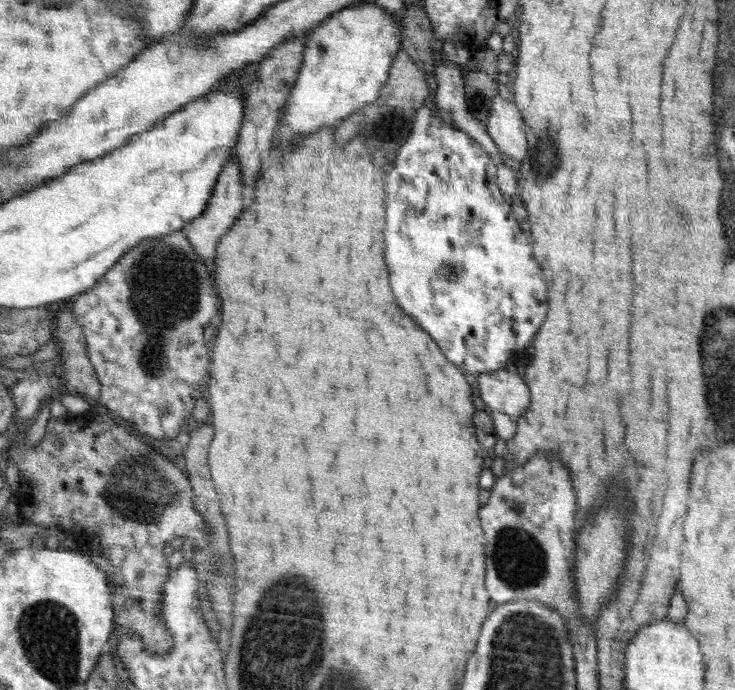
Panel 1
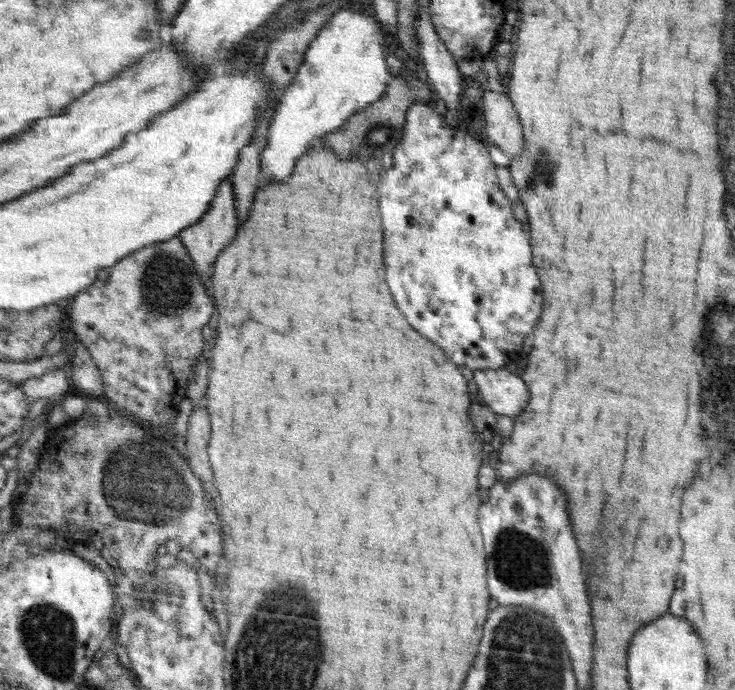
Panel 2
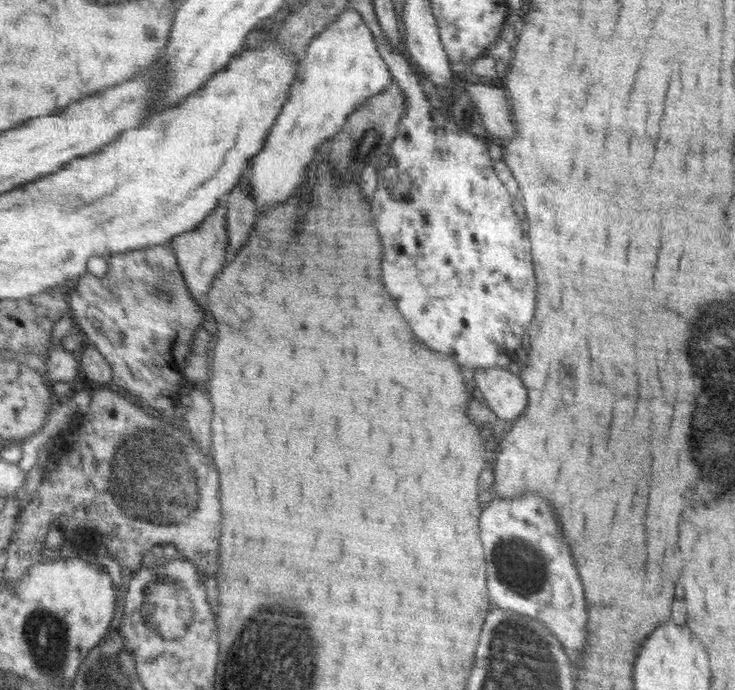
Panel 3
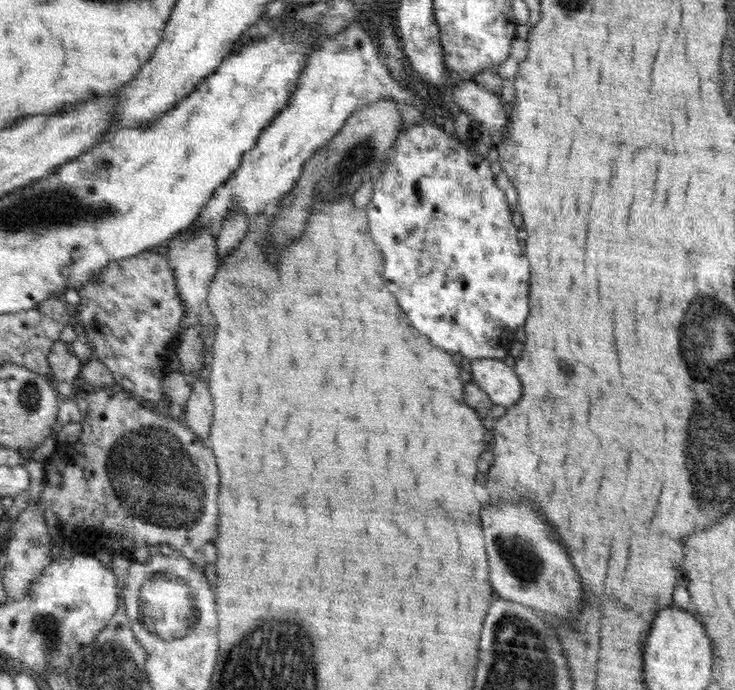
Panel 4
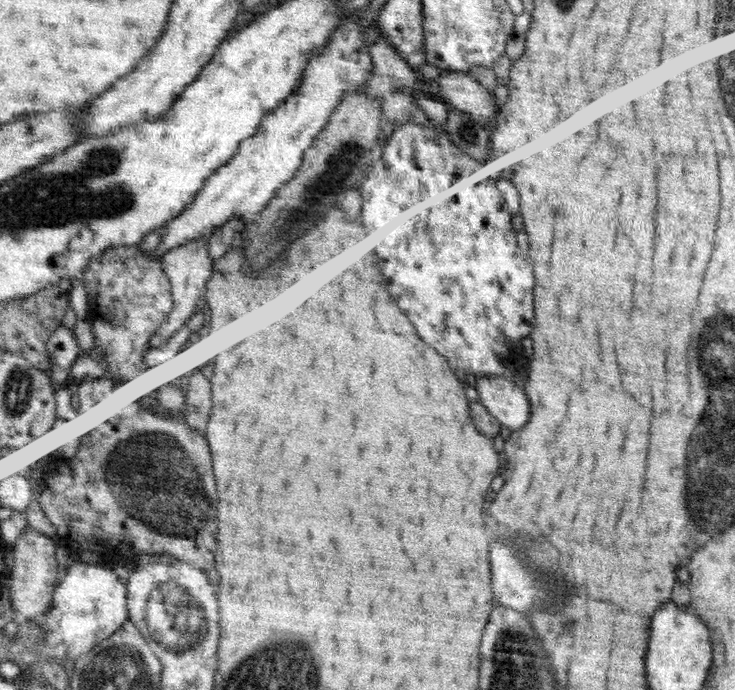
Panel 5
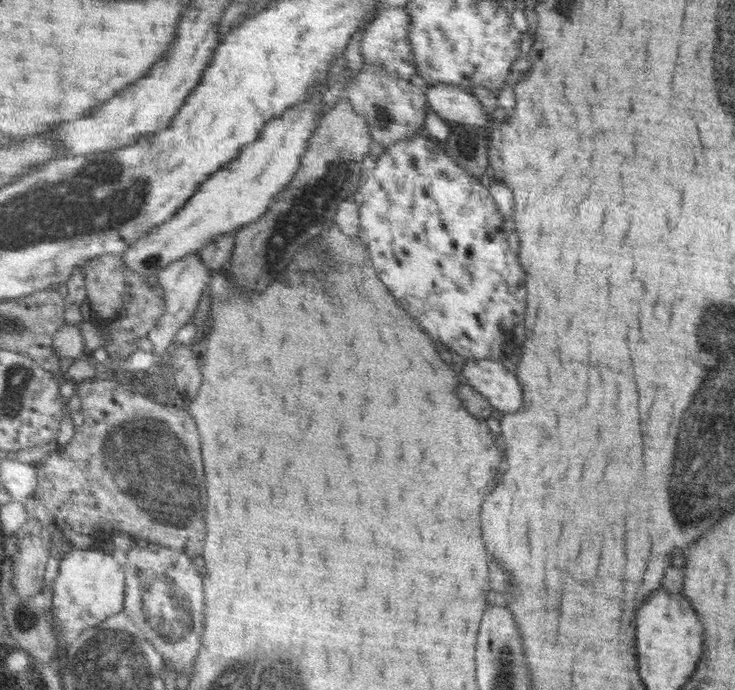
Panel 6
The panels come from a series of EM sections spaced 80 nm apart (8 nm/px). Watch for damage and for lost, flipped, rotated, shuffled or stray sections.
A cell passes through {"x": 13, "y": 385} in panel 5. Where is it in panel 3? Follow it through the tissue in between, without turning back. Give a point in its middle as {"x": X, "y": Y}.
{"x": 10, "y": 400}

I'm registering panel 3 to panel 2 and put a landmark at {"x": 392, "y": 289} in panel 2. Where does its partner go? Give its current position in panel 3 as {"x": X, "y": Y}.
{"x": 392, "y": 293}

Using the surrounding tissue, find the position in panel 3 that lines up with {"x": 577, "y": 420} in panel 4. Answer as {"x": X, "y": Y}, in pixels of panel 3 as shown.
{"x": 578, "y": 423}

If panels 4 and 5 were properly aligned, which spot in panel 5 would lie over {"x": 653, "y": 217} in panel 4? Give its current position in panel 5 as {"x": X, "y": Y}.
{"x": 669, "y": 230}

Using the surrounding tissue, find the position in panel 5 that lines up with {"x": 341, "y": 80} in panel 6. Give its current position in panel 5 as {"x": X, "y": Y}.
{"x": 345, "y": 72}

